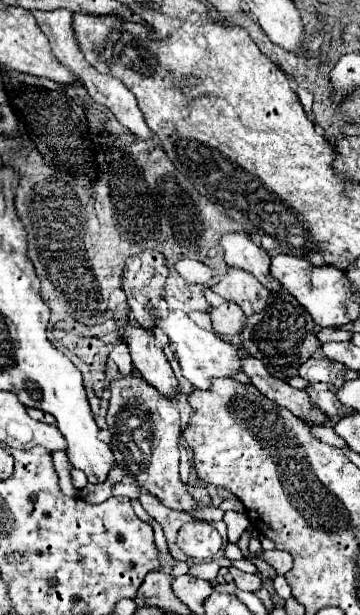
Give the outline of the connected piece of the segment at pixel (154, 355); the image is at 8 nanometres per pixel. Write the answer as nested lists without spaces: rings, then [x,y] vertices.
[[[128,322],[124,328],[124,338],[130,348],[134,368],[140,372],[140,376],[162,396],[174,400],[178,394],[178,380],[164,352],[156,348],[154,336],[148,330]]]

